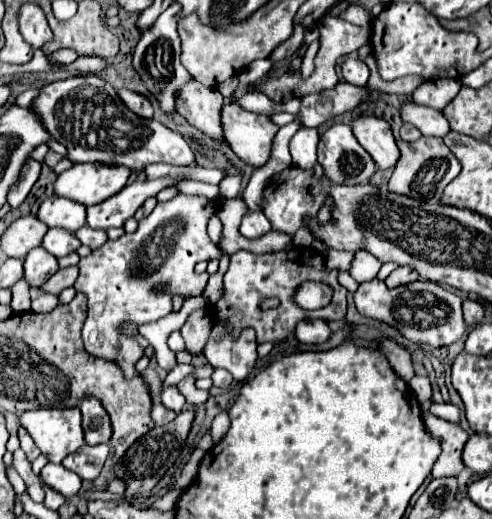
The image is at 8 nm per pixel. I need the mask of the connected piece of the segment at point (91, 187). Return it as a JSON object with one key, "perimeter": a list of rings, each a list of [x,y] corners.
{"perimeter":[[[74,164],[72,168],[58,174],[54,182],[54,194],[84,206],[94,206],[120,192],[128,178],[130,170],[124,166]]]}

